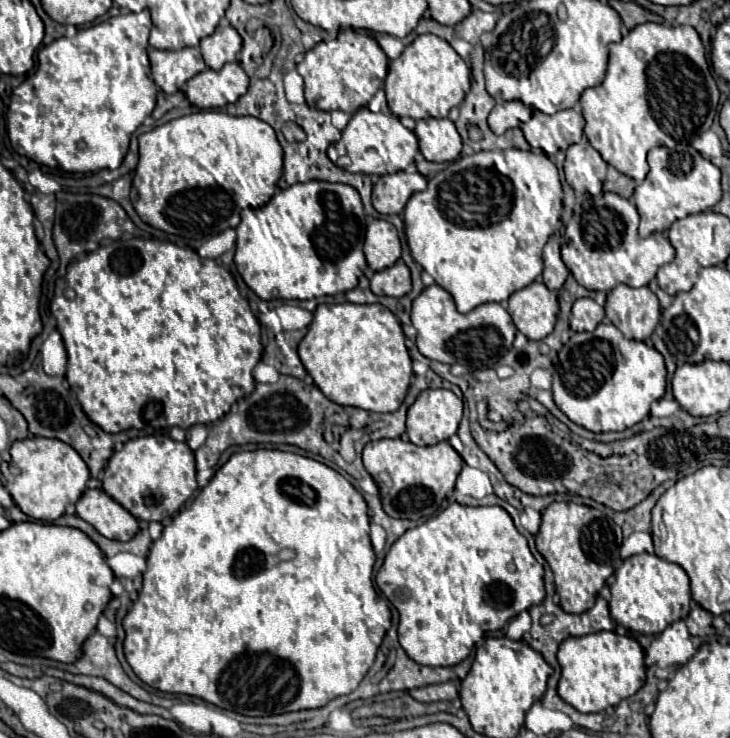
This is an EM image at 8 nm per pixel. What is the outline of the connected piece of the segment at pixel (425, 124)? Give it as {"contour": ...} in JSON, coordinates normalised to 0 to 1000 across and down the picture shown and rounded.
{"contour":[[[614,160],[573,163],[567,182],[573,184],[578,211],[589,220],[619,220],[630,211],[633,187]]]}

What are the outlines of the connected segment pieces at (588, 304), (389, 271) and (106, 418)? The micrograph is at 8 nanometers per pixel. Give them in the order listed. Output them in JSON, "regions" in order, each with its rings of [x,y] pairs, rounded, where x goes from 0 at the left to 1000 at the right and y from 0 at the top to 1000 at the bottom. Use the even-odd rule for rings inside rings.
{"regions":[[[[792,404],[784,415],[781,444],[786,450],[811,450],[827,431],[827,417],[811,404]]],[[[545,352],[540,363],[526,363],[521,369],[512,369],[512,374],[507,377],[507,390],[512,398],[526,398],[537,404],[559,398],[564,390],[559,360],[551,352]]],[[[178,322],[178,325],[153,325],[140,331],[134,339],[115,344],[110,352],[93,360],[93,371],[88,374],[90,388],[101,393],[101,404],[93,407],[90,401],[74,401],[68,409],[68,420],[79,436],[79,447],[85,453],[90,477],[93,477],[93,496],[90,496],[90,515],[96,518],[99,531],[110,542],[115,558],[126,572],[132,572],[145,585],[167,585],[175,580],[189,583],[230,583],[236,577],[247,577],[258,583],[266,575],[290,575],[304,566],[315,550],[340,537],[348,528],[345,501],[359,482],[359,458],[356,458],[356,439],[342,420],[337,404],[329,401],[323,379],[318,371],[301,360],[296,352],[274,350],[263,336],[247,336],[233,328],[219,325],[197,325],[197,322]]]]}

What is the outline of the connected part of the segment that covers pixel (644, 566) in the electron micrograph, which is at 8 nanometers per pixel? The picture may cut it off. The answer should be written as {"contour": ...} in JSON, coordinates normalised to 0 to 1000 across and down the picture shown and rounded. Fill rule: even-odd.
{"contour":[[[892,718],[888,721],[871,720],[866,721],[863,726],[853,726],[848,752],[852,764],[841,775],[841,789],[836,794],[838,813],[833,816],[836,835],[841,843],[852,846],[855,851],[860,851],[866,856],[899,862],[921,843],[942,835],[945,786],[929,764],[921,764],[921,762],[899,753]],[[868,751],[874,751],[874,753],[868,753]]]}

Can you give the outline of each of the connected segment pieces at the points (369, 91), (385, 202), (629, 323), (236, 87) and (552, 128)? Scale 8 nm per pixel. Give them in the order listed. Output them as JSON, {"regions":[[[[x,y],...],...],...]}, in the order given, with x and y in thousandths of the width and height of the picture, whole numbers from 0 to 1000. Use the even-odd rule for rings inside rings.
{"regions":[[[[468,41],[458,56],[438,57],[422,68],[408,84],[405,95],[416,106],[422,144],[449,152],[471,149],[477,154],[485,154],[490,146],[501,144],[526,114],[532,79],[512,51],[485,41]]],[[[573,233],[526,236],[512,249],[510,276],[521,290],[548,290],[567,260],[584,255],[584,241]]],[[[847,385],[833,396],[830,428],[858,458],[882,461],[904,436],[904,412],[888,388],[863,390]]],[[[312,84],[304,95],[282,92],[255,114],[255,133],[271,146],[307,146],[340,122],[340,103],[326,84]]],[[[733,148],[726,163],[715,167],[712,173],[727,201],[759,210],[796,191],[800,160],[789,149],[767,149],[751,156]]]]}

